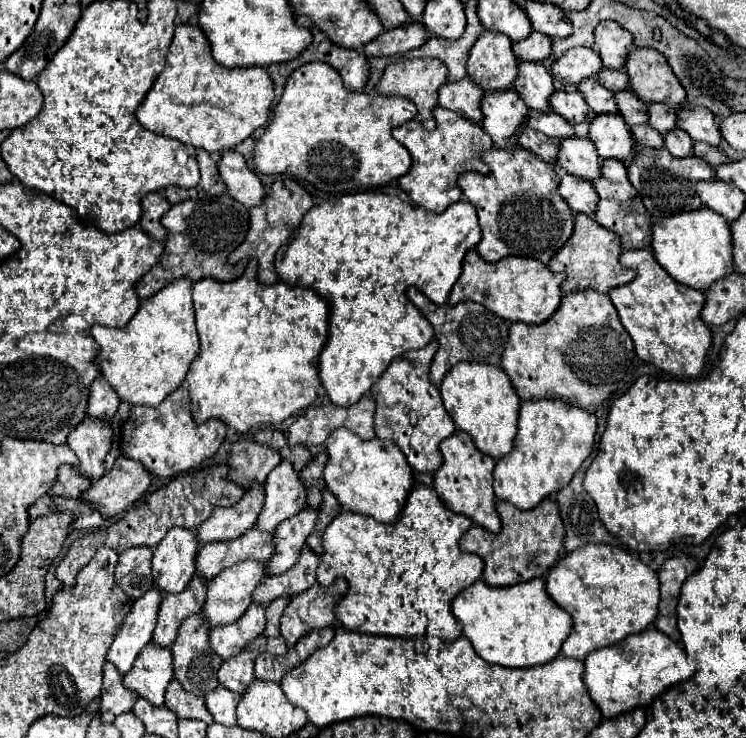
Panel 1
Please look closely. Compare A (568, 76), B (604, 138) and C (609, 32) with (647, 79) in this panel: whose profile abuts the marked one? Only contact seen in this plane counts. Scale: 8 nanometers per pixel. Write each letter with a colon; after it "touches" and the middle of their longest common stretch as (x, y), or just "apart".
A: apart
B: apart
C: touches (625, 60)

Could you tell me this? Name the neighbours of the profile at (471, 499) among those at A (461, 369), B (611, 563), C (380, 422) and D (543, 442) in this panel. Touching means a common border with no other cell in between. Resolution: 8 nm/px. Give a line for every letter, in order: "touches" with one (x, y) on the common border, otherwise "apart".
A: touches (475, 444)
B: apart
C: touches (440, 451)
D: touches (492, 480)

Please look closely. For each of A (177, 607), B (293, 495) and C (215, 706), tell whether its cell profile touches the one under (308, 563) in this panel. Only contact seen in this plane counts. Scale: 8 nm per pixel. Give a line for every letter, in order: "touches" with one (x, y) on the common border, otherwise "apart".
A: apart
B: apart
C: apart

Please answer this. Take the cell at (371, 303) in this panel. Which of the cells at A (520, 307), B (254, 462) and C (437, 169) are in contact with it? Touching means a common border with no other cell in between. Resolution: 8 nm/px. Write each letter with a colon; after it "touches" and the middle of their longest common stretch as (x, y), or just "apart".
A: touches (460, 271)
B: apart
C: touches (423, 207)

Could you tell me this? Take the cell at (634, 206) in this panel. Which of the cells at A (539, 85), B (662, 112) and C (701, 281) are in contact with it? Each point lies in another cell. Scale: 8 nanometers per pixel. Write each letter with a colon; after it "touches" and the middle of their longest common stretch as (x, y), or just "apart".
A: apart
B: apart
C: touches (651, 234)

